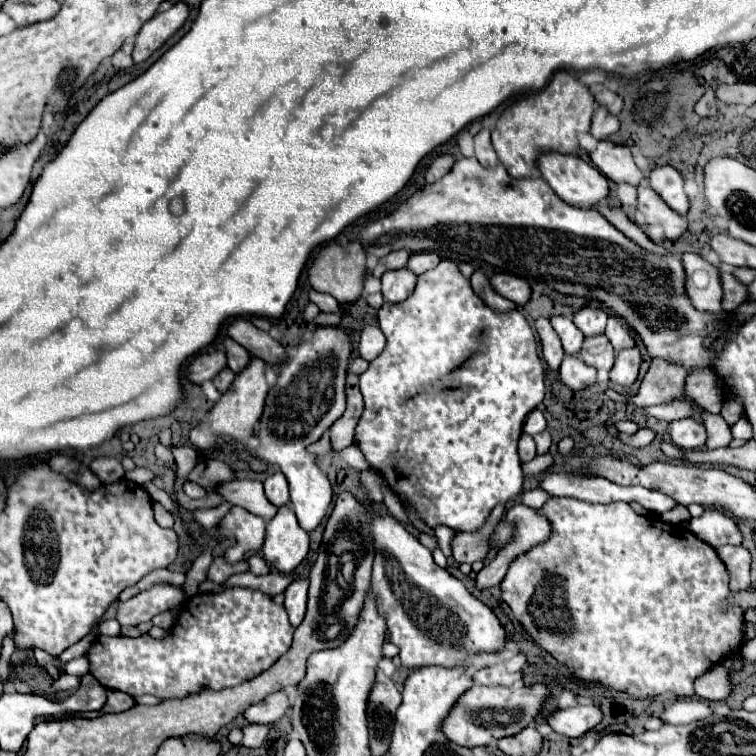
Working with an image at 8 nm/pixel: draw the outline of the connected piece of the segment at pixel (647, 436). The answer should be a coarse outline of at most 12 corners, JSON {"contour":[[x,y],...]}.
{"contour":[[649,428],[625,436],[621,440],[633,448],[645,448],[655,438]]}

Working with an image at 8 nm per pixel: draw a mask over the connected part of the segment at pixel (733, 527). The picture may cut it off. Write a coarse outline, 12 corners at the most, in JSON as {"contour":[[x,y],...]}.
{"contour":[[705,510],[689,530],[719,548],[741,544],[741,532],[725,512]]}

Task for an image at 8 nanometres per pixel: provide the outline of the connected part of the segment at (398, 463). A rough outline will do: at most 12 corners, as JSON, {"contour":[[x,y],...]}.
{"contour":[[441,260],[379,308],[355,442],[427,526],[523,492],[545,370]]}

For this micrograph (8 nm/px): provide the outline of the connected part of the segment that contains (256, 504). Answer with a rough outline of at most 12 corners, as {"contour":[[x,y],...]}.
{"contour":[[237,478],[217,492],[269,522],[277,512],[259,480]]}

